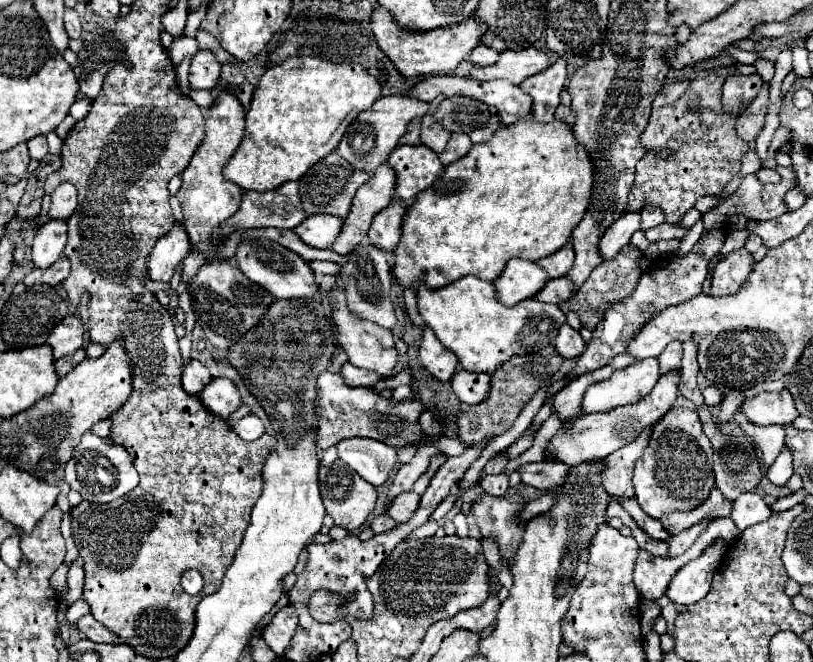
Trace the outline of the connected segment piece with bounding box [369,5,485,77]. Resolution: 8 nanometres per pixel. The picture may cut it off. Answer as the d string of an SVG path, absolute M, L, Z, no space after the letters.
M381 5L373 9L369 23L379 49L393 61L393 65L403 77L451 75L453 69L467 59L473 47L479 45L479 39L485 33L485 25L477 23L473 17L469 19L469 23L459 23L457 27L441 27L441 31L425 31L425 35L409 35L409 31L401 31L401 27L393 23L393 17Z

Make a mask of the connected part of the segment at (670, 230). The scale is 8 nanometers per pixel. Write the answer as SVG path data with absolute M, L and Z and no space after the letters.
M663 223L659 227L653 227L649 231L645 231L645 237L647 241L659 241L659 239L681 239L687 235L687 229L685 227L677 227L677 225L669 225L669 223Z

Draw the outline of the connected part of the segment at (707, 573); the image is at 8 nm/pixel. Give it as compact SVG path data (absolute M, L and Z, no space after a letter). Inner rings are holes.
M715 541L709 549L703 551L703 555L685 567L677 571L675 579L667 587L667 597L675 605L691 605L697 603L697 599L703 599L709 593L713 573L721 565L721 559L725 555L725 541Z

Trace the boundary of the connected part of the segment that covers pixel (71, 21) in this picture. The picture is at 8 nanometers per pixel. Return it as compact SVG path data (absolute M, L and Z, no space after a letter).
M65 9L65 31L71 39L81 37L81 19L75 13L75 9Z

